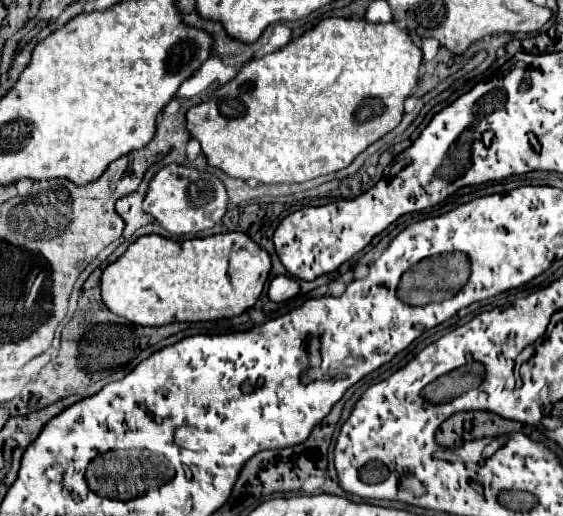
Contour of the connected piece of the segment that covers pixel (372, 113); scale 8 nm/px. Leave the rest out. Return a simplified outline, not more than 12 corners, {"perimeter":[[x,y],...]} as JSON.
{"perimeter":[[322,19],[186,127],[258,183],[348,167],[402,121],[420,47]]}

